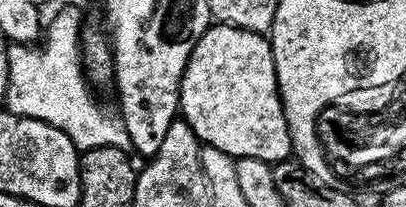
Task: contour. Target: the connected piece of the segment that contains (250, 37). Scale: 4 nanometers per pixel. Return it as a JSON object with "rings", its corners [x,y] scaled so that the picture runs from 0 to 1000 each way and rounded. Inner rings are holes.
{"rings":[[[557,121],[512,130],[510,155],[485,198],[461,300],[441,415],[441,531],[493,696],[544,720],[564,754],[594,768],[633,758],[675,797],[700,783],[719,744],[697,498],[687,483],[667,198],[655,164]]]}

